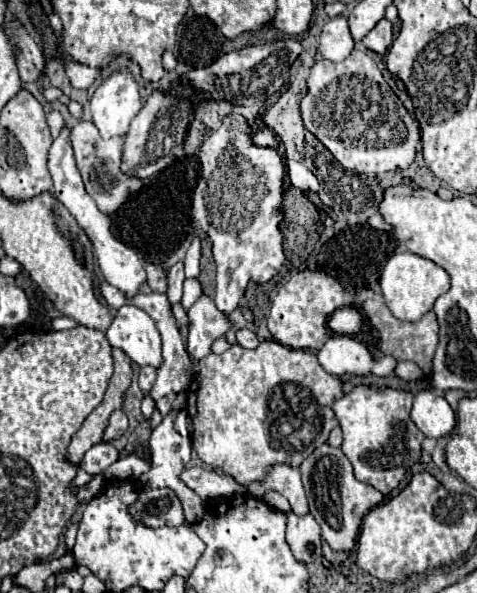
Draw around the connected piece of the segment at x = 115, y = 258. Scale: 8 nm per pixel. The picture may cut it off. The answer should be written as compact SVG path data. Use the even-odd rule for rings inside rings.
M63 125L57 139L53 141L51 149L49 149L49 157L47 157L47 169L53 177L53 195L75 215L75 219L79 221L79 225L85 229L85 233L89 235L93 247L95 247L95 255L101 267L101 273L105 277L105 281L113 287L117 287L127 299L133 299L141 285L145 283L145 269L143 269L143 259L139 257L137 251L129 249L127 245L123 245L121 241L117 241L111 231L109 231L109 217L103 215L97 205L93 203L93 199L89 197L89 193L83 187L81 175L75 167L75 157L73 157L73 147L71 147L71 139L69 139L69 127Z

